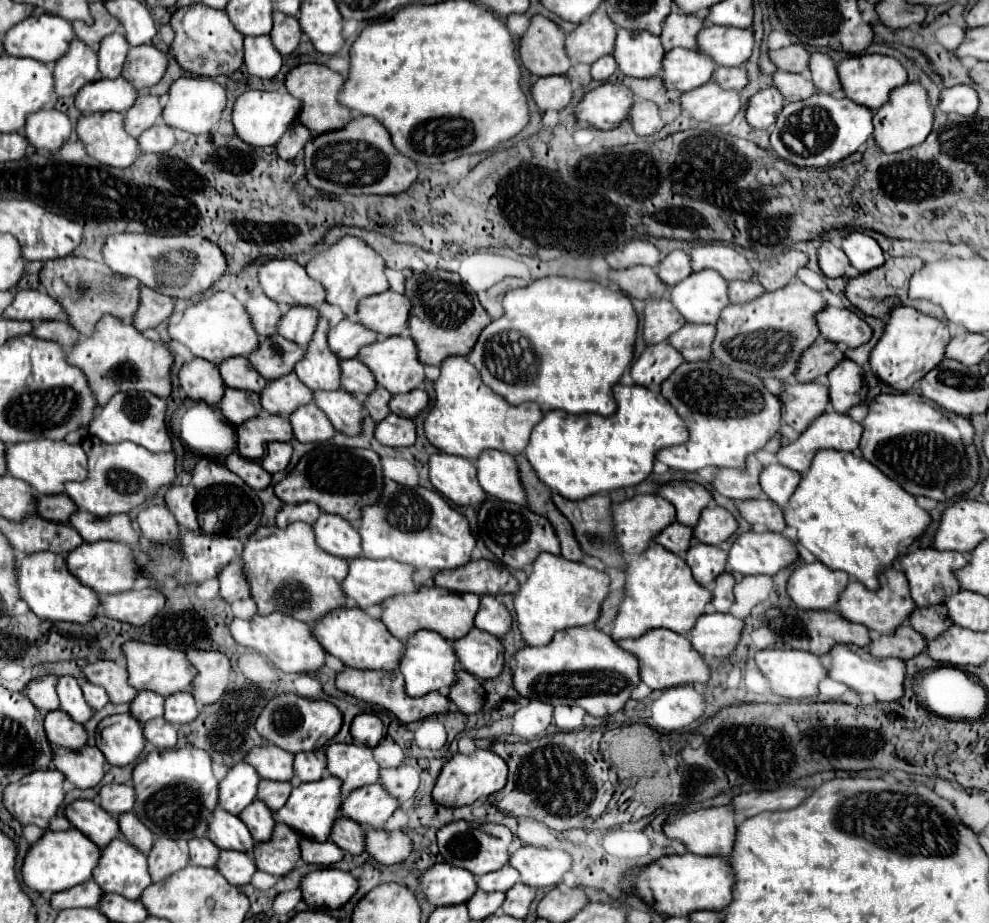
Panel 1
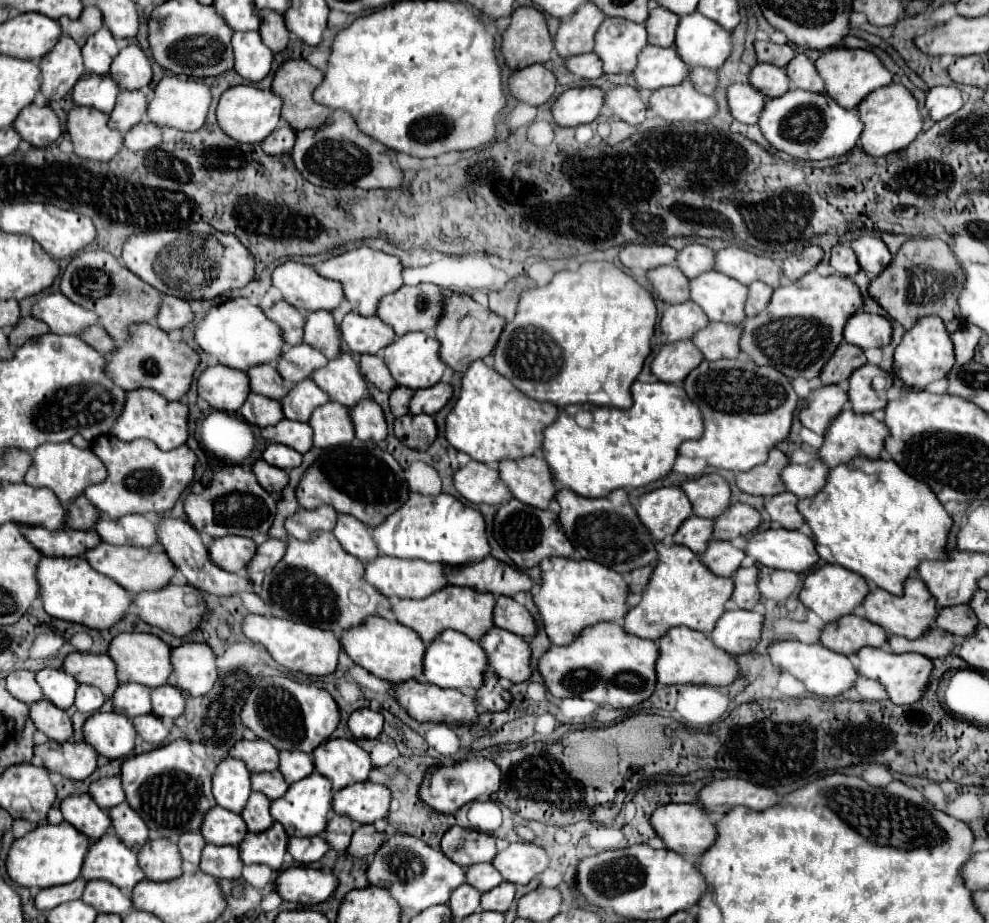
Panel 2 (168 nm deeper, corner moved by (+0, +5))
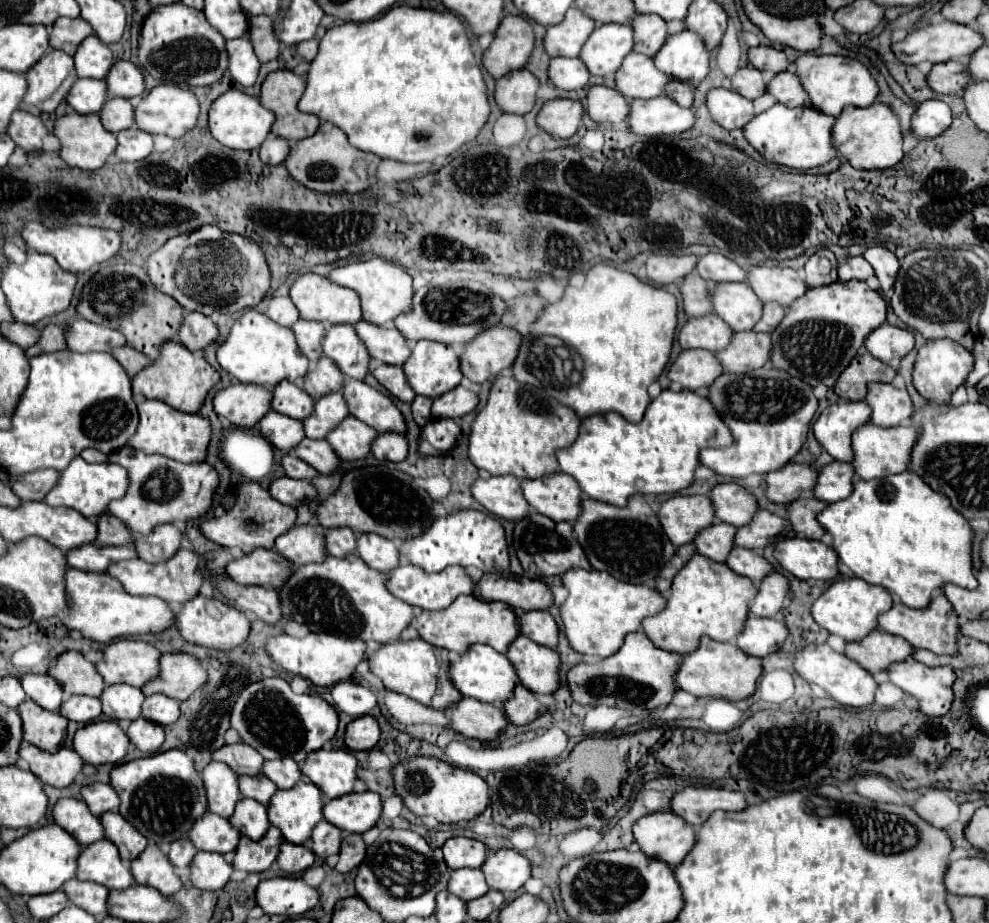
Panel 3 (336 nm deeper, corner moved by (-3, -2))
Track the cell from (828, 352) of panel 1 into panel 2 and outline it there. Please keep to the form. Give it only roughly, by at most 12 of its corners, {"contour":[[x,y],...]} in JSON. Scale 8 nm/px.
{"contour":[[843,341],[821,371],[825,385],[845,383],[867,363],[863,349]]}

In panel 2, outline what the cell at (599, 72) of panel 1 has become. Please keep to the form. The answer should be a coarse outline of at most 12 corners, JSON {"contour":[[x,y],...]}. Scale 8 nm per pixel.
{"contour":[[593,53],[565,57],[567,71],[581,79],[603,75]]}

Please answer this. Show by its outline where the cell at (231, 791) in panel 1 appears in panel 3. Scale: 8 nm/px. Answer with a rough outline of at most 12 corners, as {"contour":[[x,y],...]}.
{"contour":[[224,762],[202,770],[208,810],[230,818],[242,798],[238,774]]}

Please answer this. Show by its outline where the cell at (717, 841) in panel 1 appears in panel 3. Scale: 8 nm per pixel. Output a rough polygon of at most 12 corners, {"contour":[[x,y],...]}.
{"contour":[[656,812],[634,824],[646,856],[678,866],[696,830],[678,814]]}

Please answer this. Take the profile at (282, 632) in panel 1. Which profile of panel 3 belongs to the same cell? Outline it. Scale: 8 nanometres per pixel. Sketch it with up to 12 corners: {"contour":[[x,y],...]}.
{"contour":[[278,634],[266,652],[288,674],[332,686],[366,644],[332,634]]}

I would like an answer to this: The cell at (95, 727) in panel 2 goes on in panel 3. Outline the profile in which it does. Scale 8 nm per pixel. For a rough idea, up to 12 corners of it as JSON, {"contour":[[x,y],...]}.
{"contour":[[114,720],[86,724],[74,750],[94,766],[118,764],[130,738]]}

